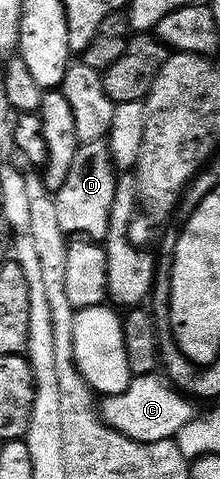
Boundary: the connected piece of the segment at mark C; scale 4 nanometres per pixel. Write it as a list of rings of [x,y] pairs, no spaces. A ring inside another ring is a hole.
[[[160,374],[133,376],[132,381],[126,386],[126,390],[122,390],[113,396],[104,396],[101,401],[98,404],[100,419],[105,424],[109,424],[114,430],[126,434],[126,438],[137,440],[138,442],[158,442],[159,440],[175,437],[176,432],[182,430],[182,426],[186,426],[186,422],[190,422],[194,415],[191,402],[178,389],[171,388],[160,377]]]

